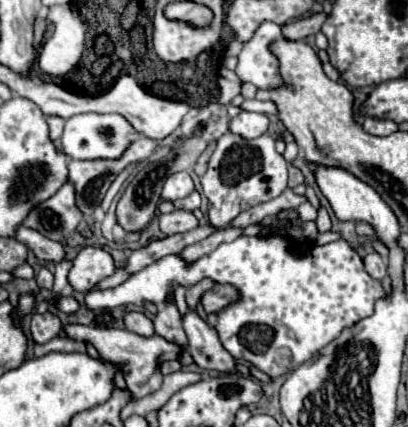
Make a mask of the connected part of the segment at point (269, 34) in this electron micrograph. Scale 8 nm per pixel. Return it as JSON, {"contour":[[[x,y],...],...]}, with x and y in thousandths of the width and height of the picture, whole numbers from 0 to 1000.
{"contour":[[[650,49],[635,59],[635,68],[620,77],[615,96],[596,101],[586,133],[586,152],[576,171],[591,180],[591,190],[610,190],[625,204],[684,204],[689,185],[679,176],[679,138],[659,119],[659,101],[669,91],[689,87],[689,59],[674,59],[669,49]]]}

